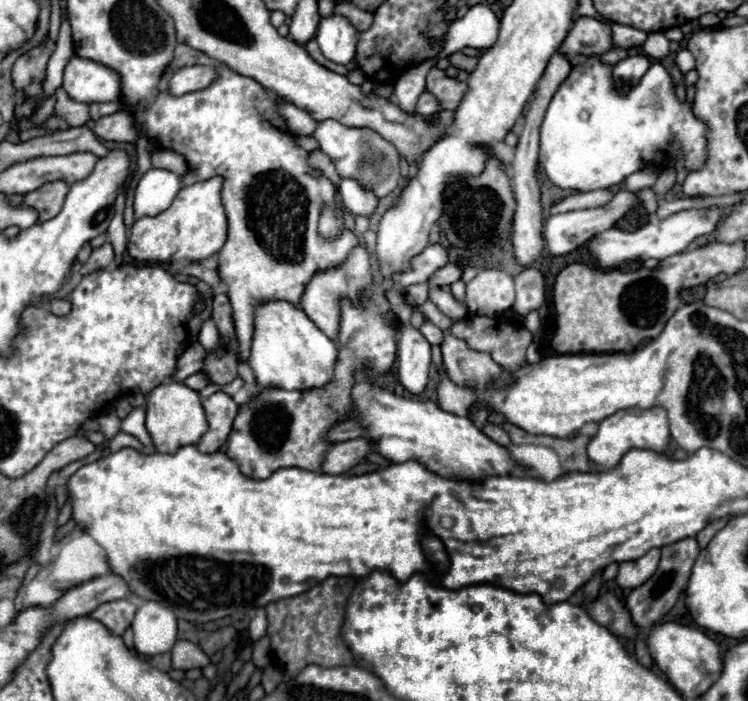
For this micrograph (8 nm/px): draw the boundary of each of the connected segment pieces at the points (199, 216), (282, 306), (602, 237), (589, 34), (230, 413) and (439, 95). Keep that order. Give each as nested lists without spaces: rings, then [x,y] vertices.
[[[212,177],[206,181],[198,181],[192,185],[186,185],[180,189],[172,205],[154,215],[154,217],[142,217],[132,225],[128,253],[136,261],[142,263],[156,263],[156,261],[202,261],[210,257],[212,253],[220,251],[226,243],[228,235],[228,223],[226,213],[222,205],[222,177]]]
[[[278,299],[260,303],[254,309],[254,335],[248,363],[262,387],[284,387],[288,391],[320,387],[332,379],[336,355],[336,343],[328,339],[300,307]]]
[[[704,207],[704,209],[686,209],[686,211],[678,211],[666,219],[654,219],[648,221],[646,225],[638,227],[636,231],[624,231],[618,227],[606,229],[598,235],[594,235],[592,239],[588,239],[588,251],[592,261],[596,263],[596,267],[600,269],[618,269],[630,261],[644,261],[648,257],[656,257],[656,259],[666,259],[670,255],[682,253],[694,239],[708,235],[714,231],[714,227],[718,225],[722,217],[722,211],[718,207]]]
[[[578,17],[578,21],[574,21],[568,37],[560,45],[560,51],[568,53],[568,57],[572,59],[578,53],[602,55],[602,53],[610,51],[612,47],[614,47],[612,31],[610,31],[608,23],[598,21],[594,17]]]
[[[218,391],[218,393],[210,395],[202,405],[204,405],[206,419],[208,419],[210,427],[202,435],[202,439],[196,447],[202,453],[216,453],[228,439],[228,433],[232,429],[232,421],[238,413],[238,405],[224,391]]]
[[[432,67],[428,71],[428,77],[426,77],[426,91],[430,91],[438,103],[440,103],[440,109],[450,109],[454,111],[460,103],[460,99],[464,97],[464,91],[466,91],[466,83],[458,81],[458,79],[452,79],[446,75],[446,71],[442,69],[436,69]]]

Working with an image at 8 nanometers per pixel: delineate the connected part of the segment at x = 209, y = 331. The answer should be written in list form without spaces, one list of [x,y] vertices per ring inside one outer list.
[[[208,319],[208,321],[202,323],[198,341],[200,341],[200,345],[202,345],[206,351],[210,351],[210,353],[216,353],[216,351],[220,349],[220,335],[218,335],[218,329],[216,329],[216,325],[214,325],[212,319]]]

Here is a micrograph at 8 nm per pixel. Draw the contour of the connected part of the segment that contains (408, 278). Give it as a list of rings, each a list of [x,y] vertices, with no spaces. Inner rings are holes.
[[[428,245],[420,255],[416,255],[416,259],[412,259],[412,267],[406,273],[392,275],[392,279],[402,287],[414,283],[426,283],[446,263],[448,263],[448,249],[442,245]]]

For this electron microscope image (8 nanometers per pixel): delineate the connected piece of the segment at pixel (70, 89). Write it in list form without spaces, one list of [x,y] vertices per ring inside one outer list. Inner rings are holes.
[[[72,55],[64,67],[66,93],[80,103],[98,103],[98,101],[118,101],[122,91],[120,75],[92,59]]]

